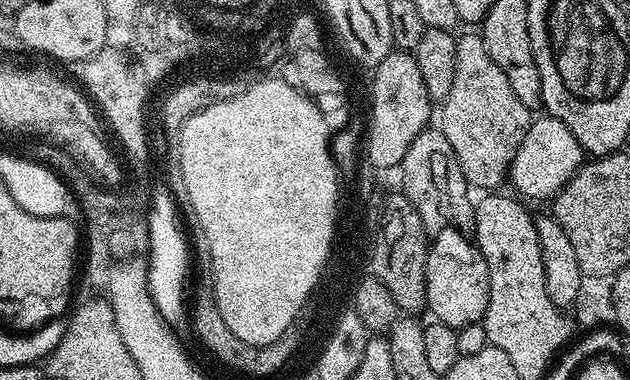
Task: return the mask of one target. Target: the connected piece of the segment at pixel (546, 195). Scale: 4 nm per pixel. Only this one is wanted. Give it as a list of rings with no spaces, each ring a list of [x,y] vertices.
[[[540,114],[533,119],[526,138],[522,138],[522,146],[518,146],[518,154],[514,154],[508,180],[517,188],[515,191],[521,197],[529,196],[529,198],[524,197],[529,201],[548,202],[555,197],[556,193],[565,188],[568,181],[572,179],[572,175],[578,171],[581,164],[585,163],[585,160],[585,150],[578,142],[578,138],[570,134],[566,122],[558,122],[558,118]]]

